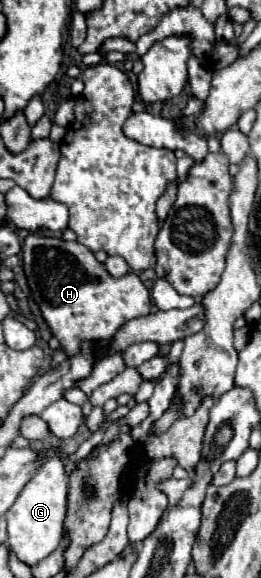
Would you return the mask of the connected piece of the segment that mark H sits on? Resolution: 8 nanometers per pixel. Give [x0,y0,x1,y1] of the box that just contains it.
[23,234,151,394]

